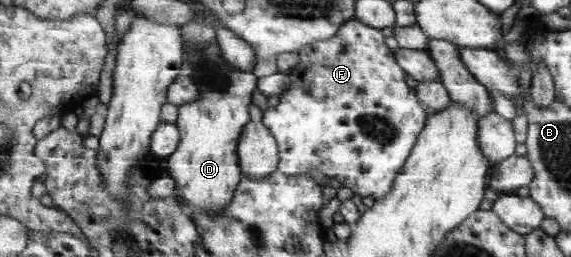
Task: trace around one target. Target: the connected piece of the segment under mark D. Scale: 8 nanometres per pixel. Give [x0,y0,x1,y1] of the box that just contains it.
[167,40,259,211]

